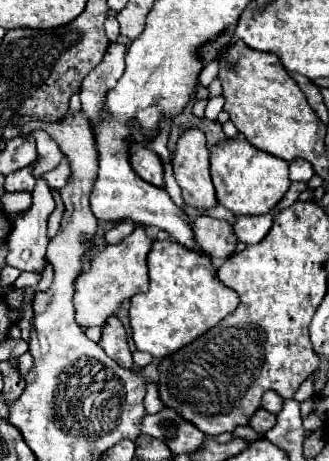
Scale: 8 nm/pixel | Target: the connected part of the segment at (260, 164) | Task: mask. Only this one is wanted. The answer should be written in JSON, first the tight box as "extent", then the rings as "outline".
{"extent":[211,136,289,216],"outline":[[[243,136],[223,140],[211,152],[211,180],[217,202],[235,216],[269,214],[289,190],[289,162],[251,146]]]}

